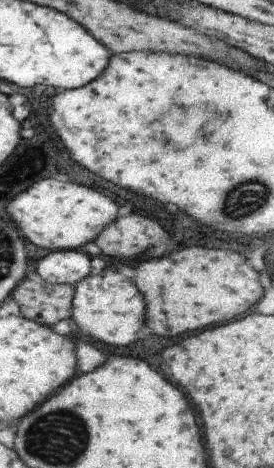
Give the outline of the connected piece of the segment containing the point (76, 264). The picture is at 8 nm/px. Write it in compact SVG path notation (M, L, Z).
M83 249L44 252L36 271L48 283L76 285L92 273L90 261Z

